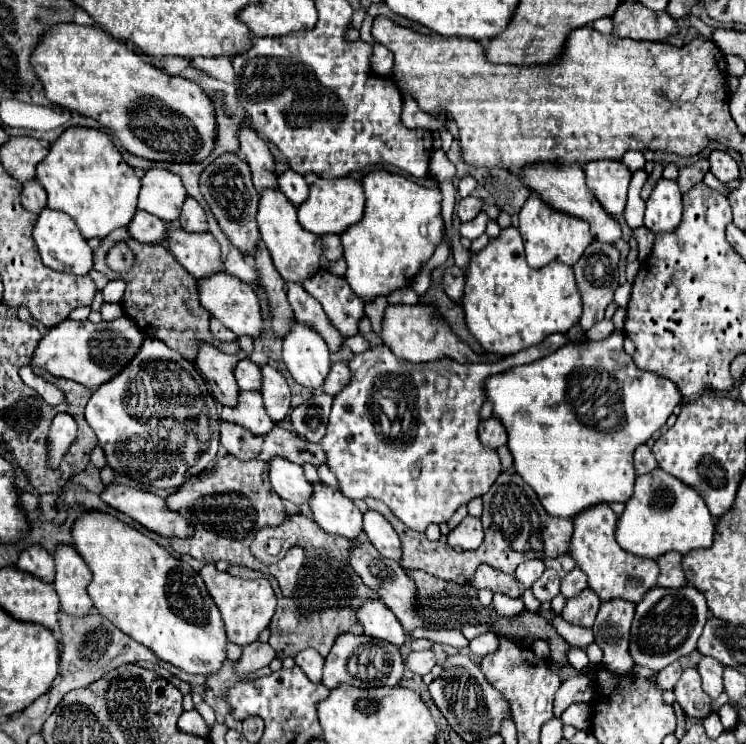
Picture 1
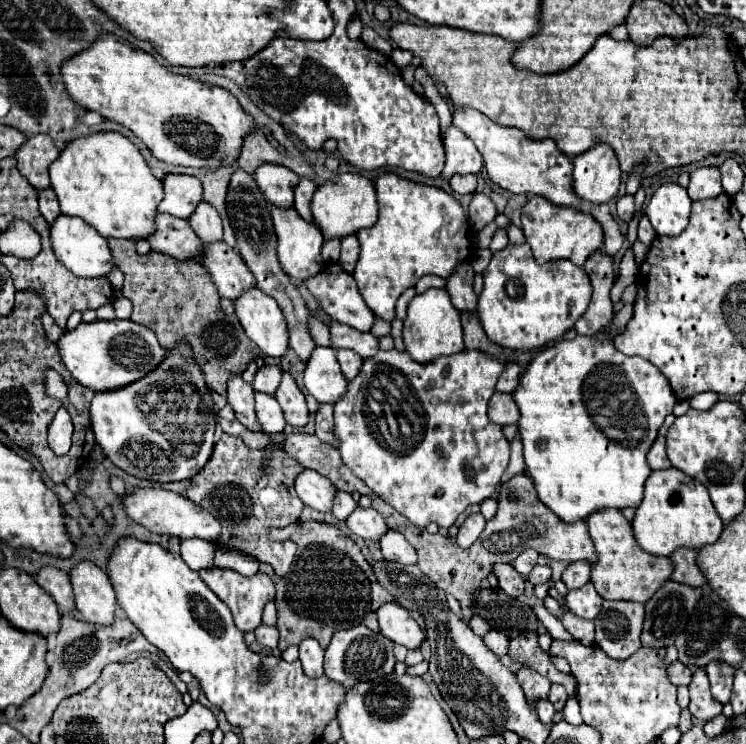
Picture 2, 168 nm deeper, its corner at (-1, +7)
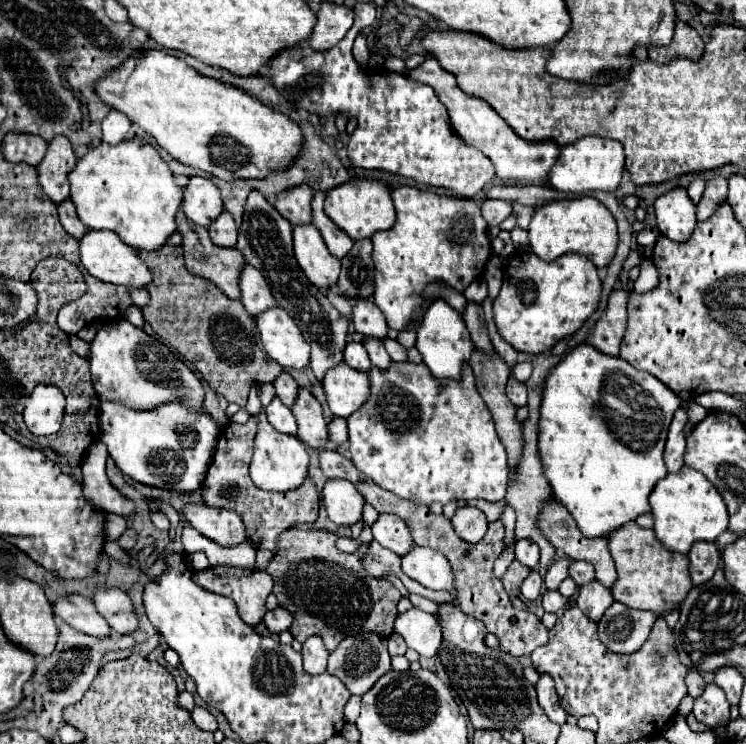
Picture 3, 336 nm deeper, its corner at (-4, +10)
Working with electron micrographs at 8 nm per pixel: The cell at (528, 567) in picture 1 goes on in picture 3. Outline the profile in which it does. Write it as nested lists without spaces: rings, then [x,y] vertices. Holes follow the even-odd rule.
[[[517,540],[515,558],[527,568],[535,568],[539,564],[539,546],[531,540]]]

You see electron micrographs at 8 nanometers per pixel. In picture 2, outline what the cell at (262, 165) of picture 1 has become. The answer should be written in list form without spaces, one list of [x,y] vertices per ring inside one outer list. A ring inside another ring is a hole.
[[[264,163],[262,167],[256,169],[254,179],[268,203],[272,203],[274,207],[280,207],[280,209],[294,207],[294,187],[300,181],[300,177],[296,173],[292,173],[286,167],[280,167],[280,165]]]

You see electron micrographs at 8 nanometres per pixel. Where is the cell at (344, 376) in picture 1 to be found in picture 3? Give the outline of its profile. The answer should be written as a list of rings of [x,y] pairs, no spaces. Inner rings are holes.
[[[347,342],[345,354],[343,354],[343,362],[349,364],[351,368],[355,368],[355,370],[361,370],[361,372],[367,372],[371,368],[369,356],[367,356],[367,352],[365,352],[361,342]]]

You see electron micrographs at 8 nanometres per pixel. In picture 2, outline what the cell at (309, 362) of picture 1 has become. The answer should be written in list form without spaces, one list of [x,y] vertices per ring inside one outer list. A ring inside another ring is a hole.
[[[316,347],[304,371],[304,385],[316,397],[318,403],[334,405],[340,395],[348,389],[348,381],[344,379],[334,349]]]

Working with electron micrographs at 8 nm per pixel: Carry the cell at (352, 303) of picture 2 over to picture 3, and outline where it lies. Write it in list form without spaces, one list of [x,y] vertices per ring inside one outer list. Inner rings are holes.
[[[355,298],[353,304],[353,326],[357,332],[373,338],[387,336],[387,322],[383,312],[369,298]]]

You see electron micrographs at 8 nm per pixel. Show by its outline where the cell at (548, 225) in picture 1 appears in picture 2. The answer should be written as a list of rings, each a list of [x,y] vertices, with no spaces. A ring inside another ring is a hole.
[[[532,197],[522,207],[522,229],[526,235],[526,243],[532,247],[536,263],[568,259],[576,265],[584,265],[592,251],[598,251],[604,243],[602,225],[586,211],[574,207],[560,207],[544,197]]]

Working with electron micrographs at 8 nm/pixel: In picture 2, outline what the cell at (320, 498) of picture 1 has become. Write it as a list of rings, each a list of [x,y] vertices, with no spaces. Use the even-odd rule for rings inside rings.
[[[356,507],[356,511],[348,517],[346,521],[348,531],[356,533],[362,539],[370,539],[370,541],[378,541],[384,531],[388,531],[390,527],[384,523],[384,517],[376,511],[376,509],[362,509]]]

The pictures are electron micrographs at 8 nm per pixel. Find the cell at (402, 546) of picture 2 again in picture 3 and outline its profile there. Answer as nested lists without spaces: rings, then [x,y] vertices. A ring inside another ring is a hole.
[[[413,544],[411,550],[405,556],[401,556],[401,570],[403,574],[417,580],[425,588],[449,590],[455,596],[455,588],[451,582],[451,568],[447,564],[447,558],[431,548]]]

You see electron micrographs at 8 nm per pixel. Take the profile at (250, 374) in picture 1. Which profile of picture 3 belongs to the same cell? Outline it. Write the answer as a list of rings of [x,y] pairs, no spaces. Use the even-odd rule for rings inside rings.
[[[285,370],[285,372],[281,372],[281,374],[275,378],[273,388],[275,388],[277,398],[281,398],[281,402],[283,402],[285,406],[291,406],[293,400],[295,400],[295,392],[297,392],[299,386],[297,386],[297,382],[293,380],[293,376]]]

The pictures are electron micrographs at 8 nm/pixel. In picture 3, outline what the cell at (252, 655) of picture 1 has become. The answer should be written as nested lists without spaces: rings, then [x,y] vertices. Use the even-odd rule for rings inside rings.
[[[275,608],[275,610],[271,610],[271,612],[265,614],[263,622],[265,622],[265,626],[267,626],[267,630],[271,634],[279,634],[283,630],[289,630],[289,626],[291,626],[293,620],[291,620],[291,614],[285,608]]]

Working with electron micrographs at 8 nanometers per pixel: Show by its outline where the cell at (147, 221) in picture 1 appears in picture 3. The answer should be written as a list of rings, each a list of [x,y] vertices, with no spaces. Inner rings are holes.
[[[177,212],[175,216],[175,224],[177,224],[177,232],[181,234],[183,242],[181,242],[181,248],[183,248],[183,256],[185,256],[185,266],[191,274],[197,274],[197,276],[203,276],[207,280],[211,280],[213,284],[219,286],[219,290],[229,296],[231,300],[239,300],[239,288],[237,288],[237,280],[239,280],[239,272],[241,272],[241,266],[245,264],[241,252],[237,248],[221,248],[221,246],[215,246],[207,234],[207,228],[203,226],[195,226],[191,228],[189,220],[183,216],[183,212]]]

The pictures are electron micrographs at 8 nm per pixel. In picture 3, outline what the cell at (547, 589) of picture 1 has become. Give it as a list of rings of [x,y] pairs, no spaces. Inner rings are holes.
[[[531,570],[529,576],[527,576],[527,578],[523,580],[523,584],[521,584],[521,596],[523,596],[525,600],[533,602],[533,600],[537,600],[537,596],[539,596],[539,592],[541,592],[541,586],[543,586],[543,578],[541,578],[539,570]]]

